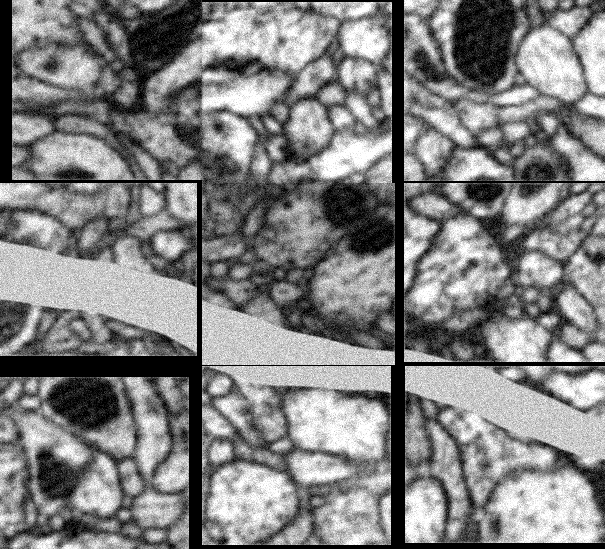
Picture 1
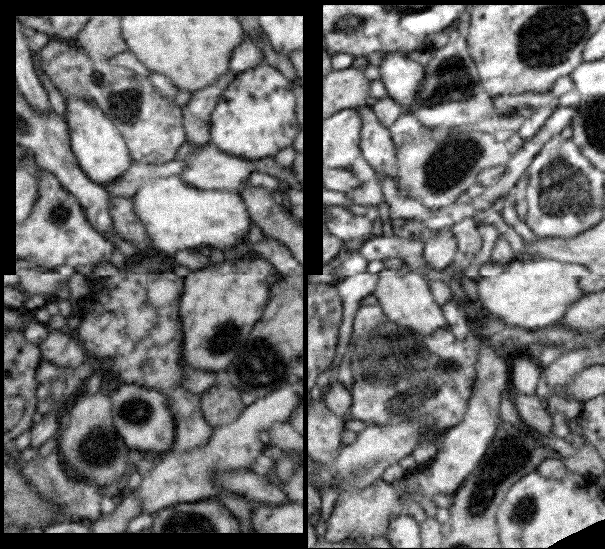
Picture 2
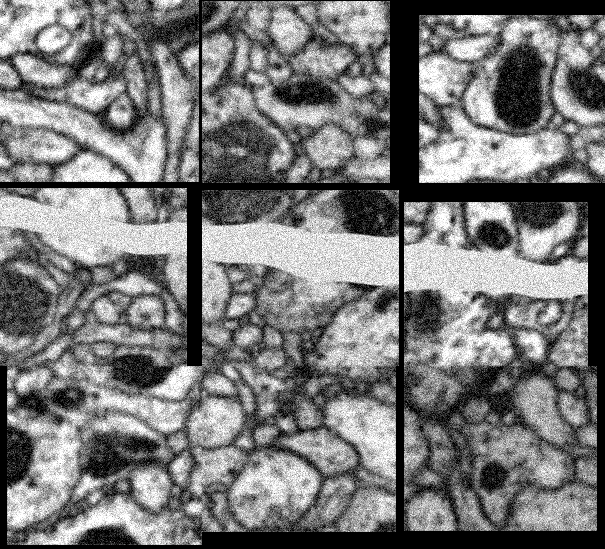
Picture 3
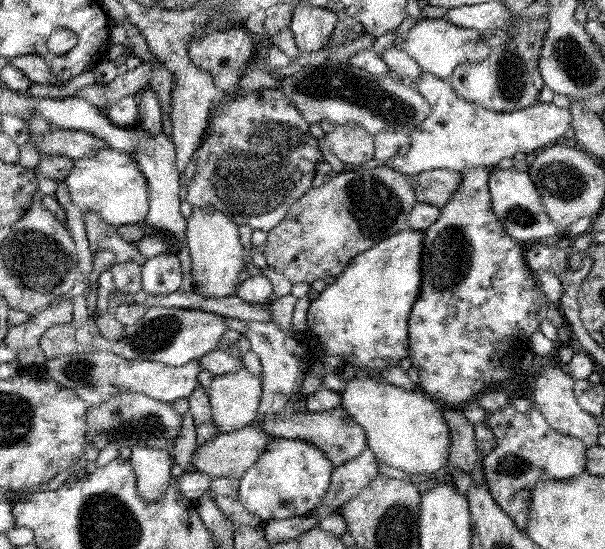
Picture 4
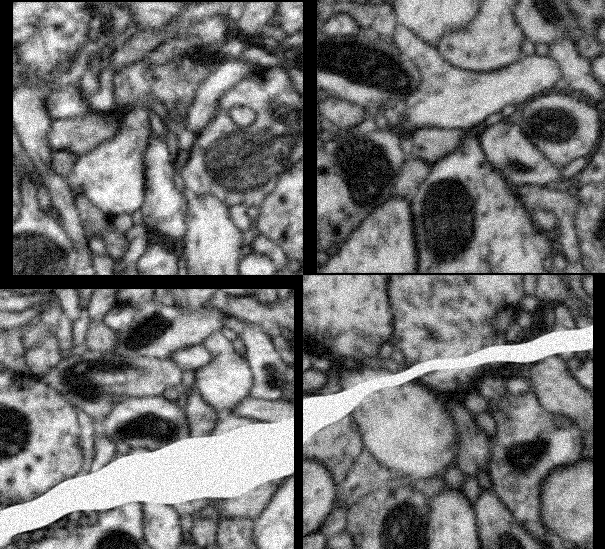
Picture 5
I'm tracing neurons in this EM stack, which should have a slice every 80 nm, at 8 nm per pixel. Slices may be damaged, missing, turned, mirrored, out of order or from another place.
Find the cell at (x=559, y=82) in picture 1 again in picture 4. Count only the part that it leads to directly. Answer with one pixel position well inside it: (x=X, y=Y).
(x=570, y=63)

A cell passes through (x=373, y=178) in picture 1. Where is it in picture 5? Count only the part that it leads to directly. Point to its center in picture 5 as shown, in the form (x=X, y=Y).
(x=431, y=144)

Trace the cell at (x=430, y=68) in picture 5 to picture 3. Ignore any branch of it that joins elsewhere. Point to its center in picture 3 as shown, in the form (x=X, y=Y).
(x=468, y=152)

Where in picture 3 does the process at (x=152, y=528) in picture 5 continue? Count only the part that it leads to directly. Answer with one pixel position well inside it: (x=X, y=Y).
(x=151, y=484)

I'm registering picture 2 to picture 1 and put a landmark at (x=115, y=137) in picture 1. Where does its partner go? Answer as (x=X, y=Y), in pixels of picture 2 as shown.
(x=516, y=332)

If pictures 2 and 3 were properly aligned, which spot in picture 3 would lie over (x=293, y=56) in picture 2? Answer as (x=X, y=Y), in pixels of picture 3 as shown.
(x=216, y=523)

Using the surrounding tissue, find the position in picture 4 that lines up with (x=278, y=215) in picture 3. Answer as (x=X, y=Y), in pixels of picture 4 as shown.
(x=287, y=205)

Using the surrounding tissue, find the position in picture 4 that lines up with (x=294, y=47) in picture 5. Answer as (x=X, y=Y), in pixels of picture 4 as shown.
(x=311, y=70)

